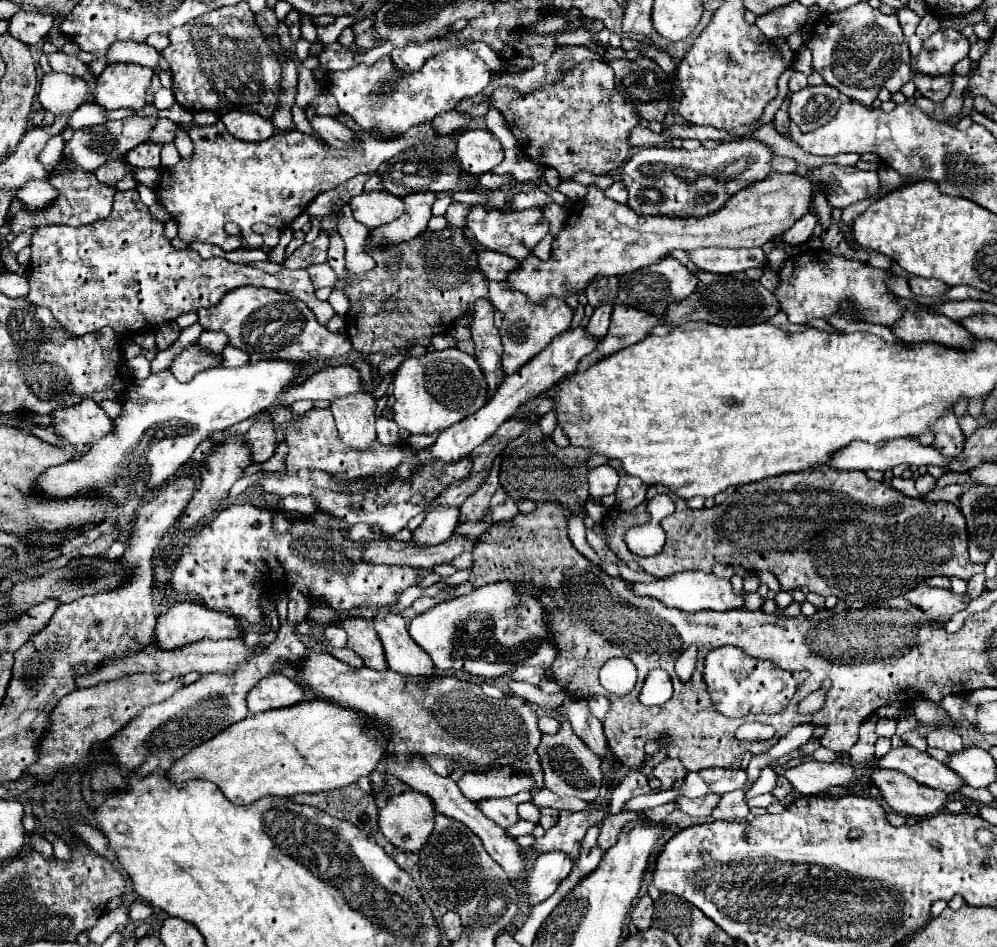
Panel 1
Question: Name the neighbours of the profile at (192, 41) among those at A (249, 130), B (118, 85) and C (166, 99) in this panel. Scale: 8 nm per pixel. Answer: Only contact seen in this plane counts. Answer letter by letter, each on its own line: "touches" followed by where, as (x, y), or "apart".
A: touches (250, 110)
B: apart
C: touches (173, 94)

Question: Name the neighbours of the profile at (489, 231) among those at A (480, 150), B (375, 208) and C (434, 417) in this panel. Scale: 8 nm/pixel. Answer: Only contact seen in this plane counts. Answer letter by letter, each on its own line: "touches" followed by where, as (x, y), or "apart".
A: apart
B: apart
C: apart

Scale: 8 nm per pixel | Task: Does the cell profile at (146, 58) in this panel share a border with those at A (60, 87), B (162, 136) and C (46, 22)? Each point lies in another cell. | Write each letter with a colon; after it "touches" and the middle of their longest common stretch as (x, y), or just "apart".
A: apart
B: apart
C: apart

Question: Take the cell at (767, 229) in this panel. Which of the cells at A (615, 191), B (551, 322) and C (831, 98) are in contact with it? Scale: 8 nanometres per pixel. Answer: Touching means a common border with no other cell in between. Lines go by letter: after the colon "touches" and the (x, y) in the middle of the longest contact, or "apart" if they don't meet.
A: touches (613, 199)
B: touches (534, 301)
C: apart

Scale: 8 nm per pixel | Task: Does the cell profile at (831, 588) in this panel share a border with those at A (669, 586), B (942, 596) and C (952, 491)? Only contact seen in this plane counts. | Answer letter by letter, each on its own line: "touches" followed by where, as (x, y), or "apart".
A: touches (683, 572)
B: touches (913, 588)
C: touches (937, 501)

